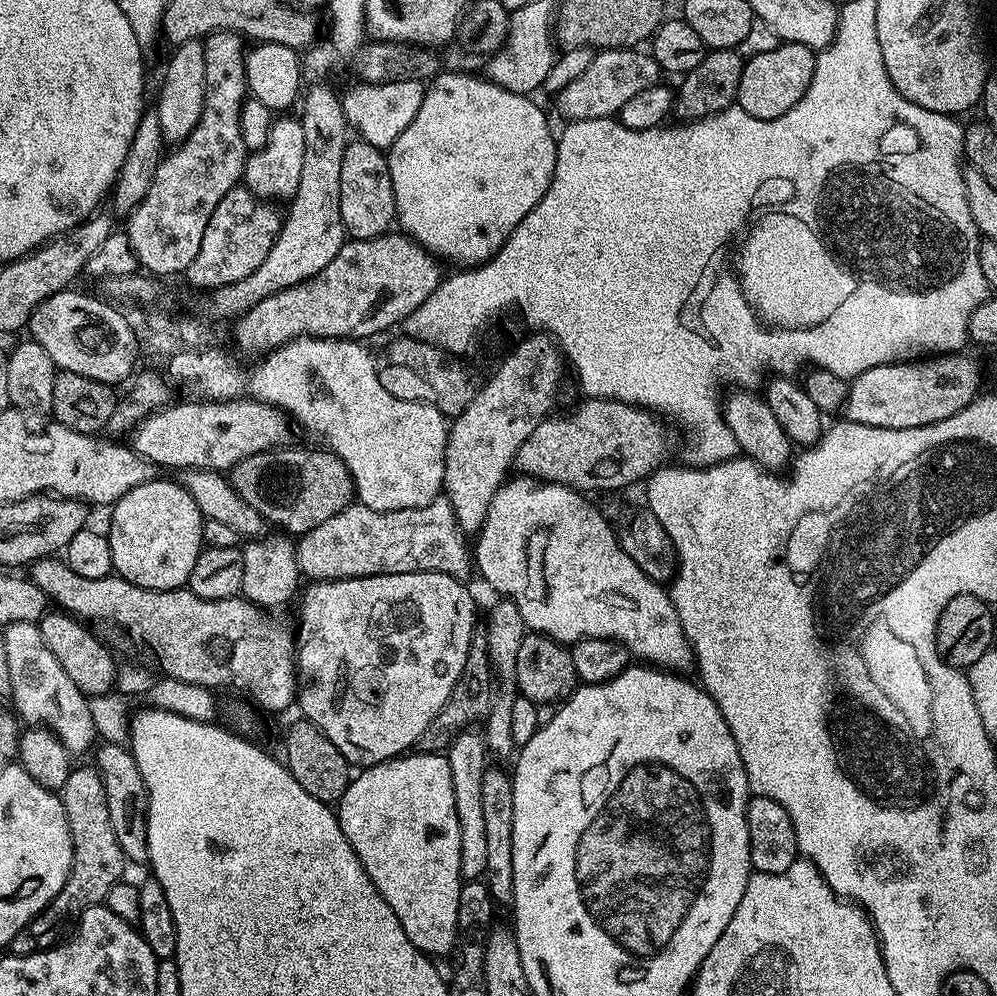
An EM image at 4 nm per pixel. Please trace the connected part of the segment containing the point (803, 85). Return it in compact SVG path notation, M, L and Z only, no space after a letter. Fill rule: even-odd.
M787 42L777 45L777 48L768 48L757 56L749 55L744 61L742 82L738 82L736 104L759 120L773 120L786 114L786 110L790 110L790 106L797 104L802 94L806 94L814 78L817 53L813 49Z

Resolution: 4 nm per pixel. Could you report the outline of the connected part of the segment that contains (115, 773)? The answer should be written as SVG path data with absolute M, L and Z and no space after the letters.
M104 742L95 749L95 752L94 766L100 771L106 786L106 802L110 806L110 826L114 826L118 846L122 846L125 861L132 863L133 860L134 863L143 865L148 859L146 842L148 791L142 782L142 774L138 774L138 764L134 762L131 751L123 743Z

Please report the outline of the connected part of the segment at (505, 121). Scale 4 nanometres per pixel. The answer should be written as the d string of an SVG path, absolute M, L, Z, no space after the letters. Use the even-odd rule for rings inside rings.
M441 71L427 85L424 101L410 126L406 126L403 134L392 143L390 151L387 153L388 165L390 166L390 178L394 182L394 198L396 199L396 218L399 227L408 236L416 240L426 251L441 261L453 260L456 266L475 266L484 264L496 253L499 248L510 238L514 226L534 210L534 206L546 194L546 190L552 181L554 166L556 165L556 141L557 137L552 136L552 128L548 125L548 120L544 117L544 112L535 104L535 99L506 92L502 86L498 86L493 80L480 76L467 76L464 72Z

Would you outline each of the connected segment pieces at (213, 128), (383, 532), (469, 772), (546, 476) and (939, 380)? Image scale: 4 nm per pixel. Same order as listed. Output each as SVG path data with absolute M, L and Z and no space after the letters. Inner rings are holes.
M213 32L203 41L206 54L206 98L202 118L198 118L198 126L184 140L179 148L169 151L161 160L154 178L151 180L150 190L146 198L126 220L126 231L131 245L134 247L137 263L151 275L165 278L170 274L185 273L194 260L202 244L202 234L209 224L210 215L214 207L226 196L232 188L237 187L244 172L247 160L247 148L242 142L242 126L240 125L240 111L246 97L249 95L244 69L246 44L234 32Z
M437 498L421 508L407 508L393 512L370 510L370 506L353 502L334 518L326 518L322 526L305 532L296 544L296 561L301 573L309 581L345 580L359 576L406 574L407 572L441 572L450 578L467 581L474 572L474 557L469 545L464 545L465 533L461 532L454 510L446 498Z
M476 730L459 732L446 749L450 778L454 782L454 810L458 810L458 826L462 834L460 875L464 880L478 880L486 873L486 825L482 811L482 778L490 764L490 753L483 735Z
M588 398L583 402L569 416L549 414L531 432L530 438L518 446L514 465L517 473L545 484L567 484L581 494L593 494L647 481L665 463L668 432L657 413L617 400Z
M940 354L935 358L924 358L921 364L897 362L874 366L862 374L851 377L848 385L848 396L842 409L843 415L862 426L878 426L890 430L930 426L958 414L966 405L976 399L980 388L980 364L972 356L965 354Z

